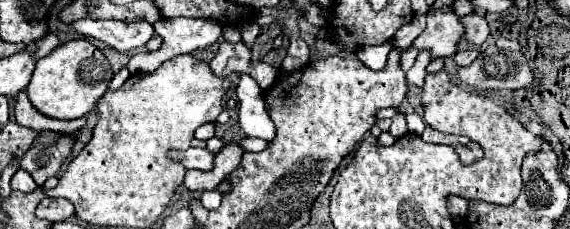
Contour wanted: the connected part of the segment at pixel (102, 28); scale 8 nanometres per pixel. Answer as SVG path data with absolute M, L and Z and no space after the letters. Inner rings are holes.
M79 20L73 28L89 38L101 40L107 46L127 52L133 48L143 48L155 34L153 26L147 22L121 22L121 20Z

